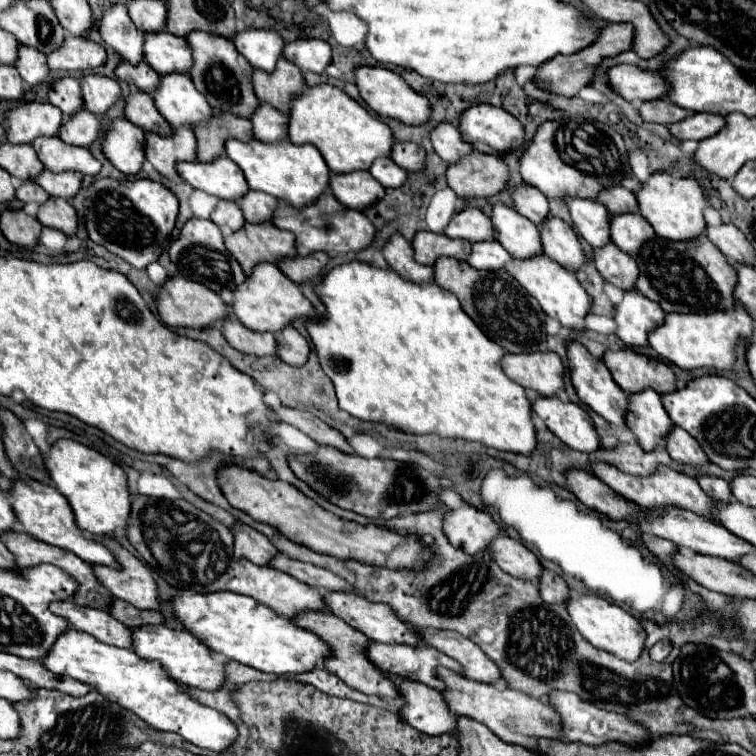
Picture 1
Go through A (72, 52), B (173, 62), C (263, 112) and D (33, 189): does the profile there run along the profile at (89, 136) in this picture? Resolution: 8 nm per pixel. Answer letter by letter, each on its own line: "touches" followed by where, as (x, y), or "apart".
A: apart
B: apart
C: apart
D: apart

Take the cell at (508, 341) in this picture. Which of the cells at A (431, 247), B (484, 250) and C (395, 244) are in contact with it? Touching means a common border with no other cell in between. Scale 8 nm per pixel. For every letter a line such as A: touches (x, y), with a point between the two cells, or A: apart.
A: touches (449, 257)
B: touches (483, 269)
C: touches (434, 274)

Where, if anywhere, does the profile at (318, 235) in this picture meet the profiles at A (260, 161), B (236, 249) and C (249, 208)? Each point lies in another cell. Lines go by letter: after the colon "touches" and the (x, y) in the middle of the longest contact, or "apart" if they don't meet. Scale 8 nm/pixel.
A: touches (306, 206)
B: touches (288, 231)
C: touches (273, 211)

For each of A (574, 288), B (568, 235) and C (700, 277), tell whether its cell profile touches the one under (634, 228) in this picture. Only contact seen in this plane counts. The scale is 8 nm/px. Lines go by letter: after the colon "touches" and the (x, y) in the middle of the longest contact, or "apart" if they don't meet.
A: apart
B: apart
C: touches (642, 245)

